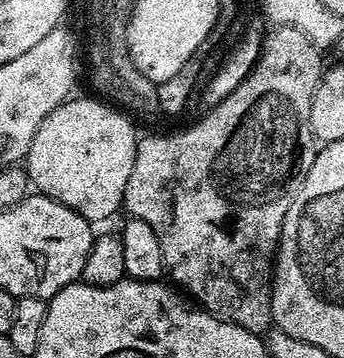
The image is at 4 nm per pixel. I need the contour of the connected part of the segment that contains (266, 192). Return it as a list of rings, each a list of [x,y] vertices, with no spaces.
[[[290,25],[271,28],[263,39],[258,62],[219,105],[207,108],[195,125],[179,133],[139,140],[136,163],[132,163],[132,175],[124,187],[122,209],[130,217],[144,219],[156,231],[162,268],[168,277],[170,273],[169,280],[179,290],[187,289],[207,313],[259,335],[265,334],[274,320],[270,283],[282,224],[320,148],[312,135],[308,111],[324,72],[321,56],[318,46],[299,29]]]

